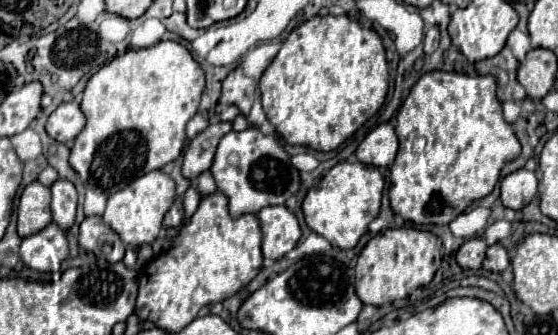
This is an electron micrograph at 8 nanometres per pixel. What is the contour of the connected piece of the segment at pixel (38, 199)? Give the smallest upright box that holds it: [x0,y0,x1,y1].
[17,182,51,238]

